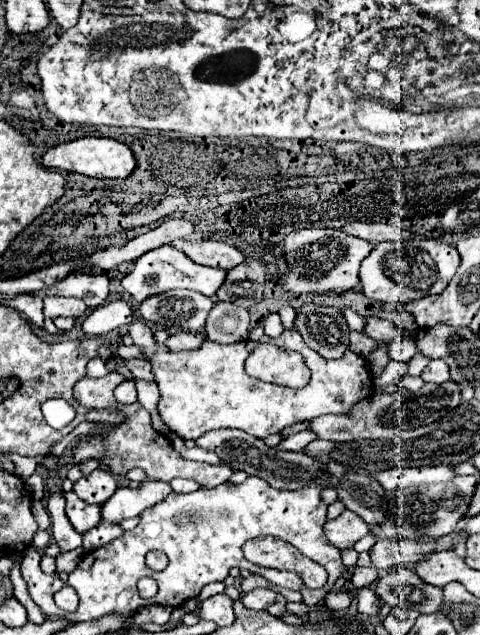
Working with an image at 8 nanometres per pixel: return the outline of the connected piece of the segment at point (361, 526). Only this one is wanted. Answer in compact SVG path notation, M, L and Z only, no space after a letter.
M345 510L335 520L327 520L323 524L325 538L339 550L353 548L357 540L361 540L369 532L369 524L361 520L361 516L355 516L355 512Z

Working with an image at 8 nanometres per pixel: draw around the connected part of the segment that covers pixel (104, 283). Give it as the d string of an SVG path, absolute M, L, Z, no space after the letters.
M73 272L69 274L63 282L55 284L53 288L45 288L35 292L37 296L49 296L49 294L59 294L59 296L77 296L81 298L89 308L97 308L105 304L105 298L109 294L109 278L107 276L95 276L95 274L81 274Z

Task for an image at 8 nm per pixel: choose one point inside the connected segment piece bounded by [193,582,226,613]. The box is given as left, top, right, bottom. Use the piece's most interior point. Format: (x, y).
(209, 590)

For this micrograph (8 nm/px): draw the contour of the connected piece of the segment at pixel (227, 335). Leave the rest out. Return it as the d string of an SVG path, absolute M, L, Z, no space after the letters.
M217 302L207 316L205 334L217 344L233 344L249 338L249 310L233 302Z

